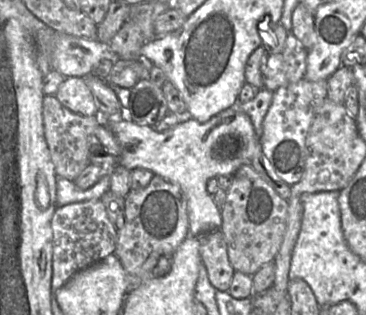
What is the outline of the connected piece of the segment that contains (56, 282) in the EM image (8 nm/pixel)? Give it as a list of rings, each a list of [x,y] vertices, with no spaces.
[[[100,199],[58,206],[51,219],[51,227],[53,231],[52,293],[56,293],[76,272],[115,251],[118,231],[110,221]]]

